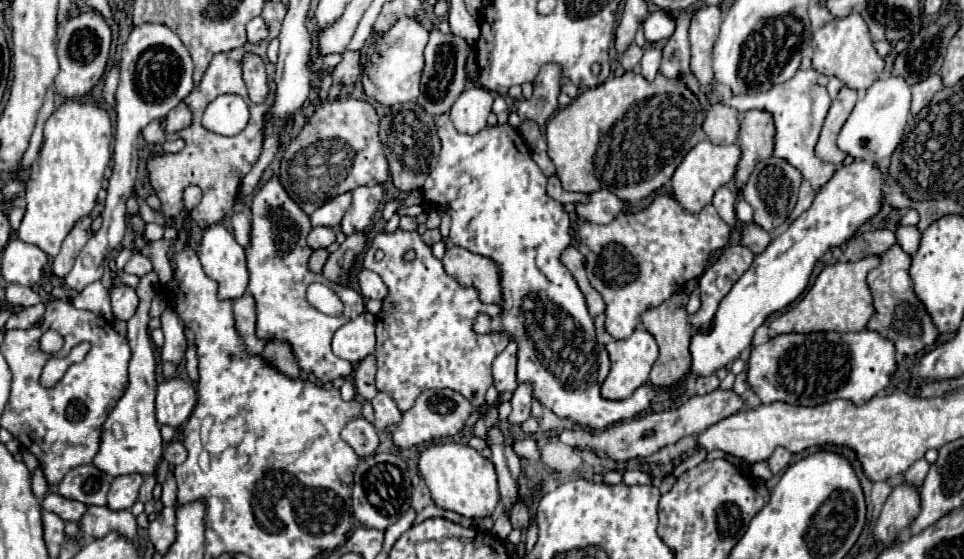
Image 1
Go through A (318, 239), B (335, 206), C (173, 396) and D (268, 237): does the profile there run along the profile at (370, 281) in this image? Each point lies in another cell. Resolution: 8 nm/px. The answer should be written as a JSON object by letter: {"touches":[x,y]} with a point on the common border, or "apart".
{"A":"apart","B":"apart","C":"apart","D":{"touches":[360,294]}}

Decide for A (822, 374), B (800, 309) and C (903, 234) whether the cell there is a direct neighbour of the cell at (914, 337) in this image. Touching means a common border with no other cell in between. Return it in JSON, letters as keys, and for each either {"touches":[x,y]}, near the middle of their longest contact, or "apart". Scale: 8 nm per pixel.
{"A":{"touches":[885,338]},"B":{"touches":[871,291]},"C":{"touches":[903,250]}}

